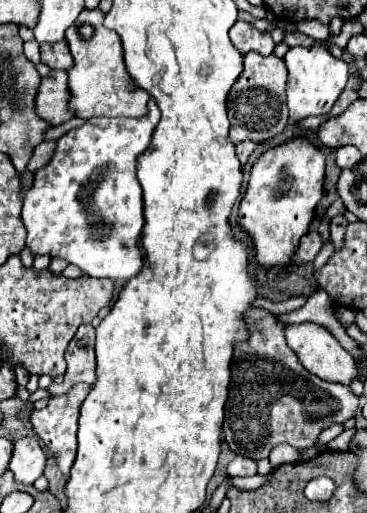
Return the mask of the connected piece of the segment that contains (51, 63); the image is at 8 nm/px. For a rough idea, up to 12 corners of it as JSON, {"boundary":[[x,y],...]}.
{"boundary":[[65,40],[41,44],[41,62],[69,70],[73,56]]}

